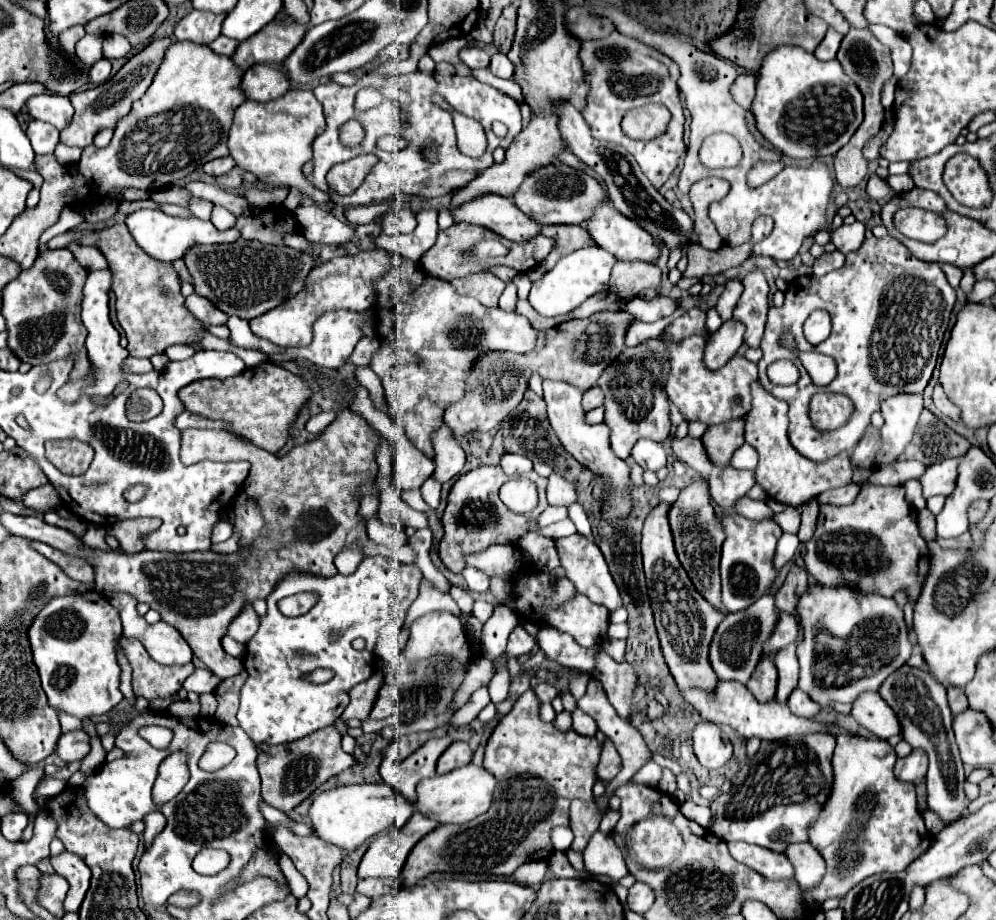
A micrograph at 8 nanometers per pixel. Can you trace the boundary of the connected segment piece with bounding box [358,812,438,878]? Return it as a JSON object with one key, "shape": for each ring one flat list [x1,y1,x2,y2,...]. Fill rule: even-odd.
{"shape":[[416,812,406,822,406,826,378,834,370,842,358,866,358,878,398,878,408,852,422,836,432,832,436,826,438,822,432,822,430,818]]}

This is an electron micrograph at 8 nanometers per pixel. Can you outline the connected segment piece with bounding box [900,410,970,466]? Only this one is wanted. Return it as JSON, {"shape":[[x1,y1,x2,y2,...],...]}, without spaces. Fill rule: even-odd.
{"shape":[[922,410,916,434,912,442,906,446,900,460,920,460,924,464,934,464,944,458,956,458,970,448,970,442,950,430,940,418,936,418,930,410]]}

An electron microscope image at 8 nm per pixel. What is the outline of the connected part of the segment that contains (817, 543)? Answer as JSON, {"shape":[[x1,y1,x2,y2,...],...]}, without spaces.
{"shape":[[864,484,860,494,850,506,832,506,822,504,814,536,804,544,806,546,806,570,824,586,852,586,856,590,878,592,892,596,896,590,906,588,908,598,918,598,920,588,928,576,930,552,926,540,918,532,916,510,904,500,904,486,874,486]]}

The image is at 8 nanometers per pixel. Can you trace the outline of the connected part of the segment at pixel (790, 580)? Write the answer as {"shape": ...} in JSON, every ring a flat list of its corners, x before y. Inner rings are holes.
{"shape":[[792,564,784,584,776,592,776,608,786,612,796,612,796,602,808,588,808,572,796,564]]}

